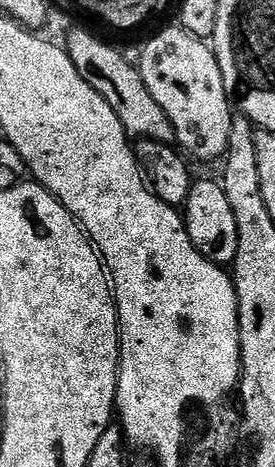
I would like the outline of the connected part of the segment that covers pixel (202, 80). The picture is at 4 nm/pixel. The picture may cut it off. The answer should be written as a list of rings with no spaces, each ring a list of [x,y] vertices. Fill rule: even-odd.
[[[175,27],[175,29],[166,29],[163,33],[156,34],[150,42],[142,45],[142,51],[143,59],[140,66],[142,78],[148,91],[152,91],[152,99],[156,99],[160,107],[164,107],[164,115],[168,115],[172,123],[174,141],[180,146],[181,152],[191,158],[199,157],[202,161],[214,161],[217,157],[219,160],[228,147],[230,128],[235,114],[230,113],[229,99],[231,98],[224,87],[222,65],[215,57],[213,48],[203,38],[194,37],[185,29]]]

